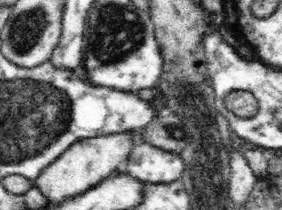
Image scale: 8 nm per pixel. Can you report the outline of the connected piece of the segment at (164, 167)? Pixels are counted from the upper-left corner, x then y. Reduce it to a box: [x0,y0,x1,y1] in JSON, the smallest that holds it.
[124,142,184,183]

